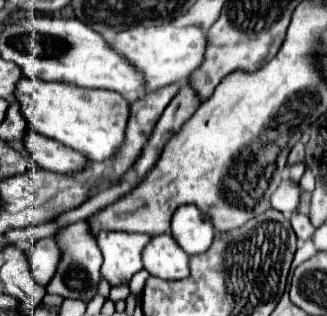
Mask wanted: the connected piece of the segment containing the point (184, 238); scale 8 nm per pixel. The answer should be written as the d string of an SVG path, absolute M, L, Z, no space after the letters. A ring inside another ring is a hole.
M182 205L176 209L170 231L174 241L188 255L198 255L208 251L214 237L212 221L204 213L200 213L194 205Z

